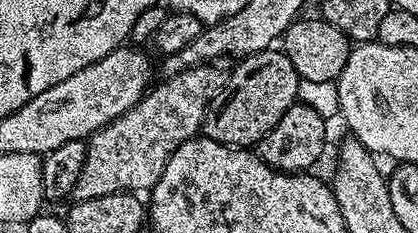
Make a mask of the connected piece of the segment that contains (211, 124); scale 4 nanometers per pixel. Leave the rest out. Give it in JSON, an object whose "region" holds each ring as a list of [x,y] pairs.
{"region":[[[278,48],[248,54],[235,66],[238,67],[223,81],[221,92],[211,100],[210,107],[206,110],[206,119],[202,122],[201,133],[225,146],[254,148],[268,132],[272,132],[272,128],[276,128],[276,124],[280,124],[280,116],[284,116],[284,112],[288,112],[288,108],[299,101],[300,79],[296,68],[292,68],[292,60],[288,60],[286,53]]]}

